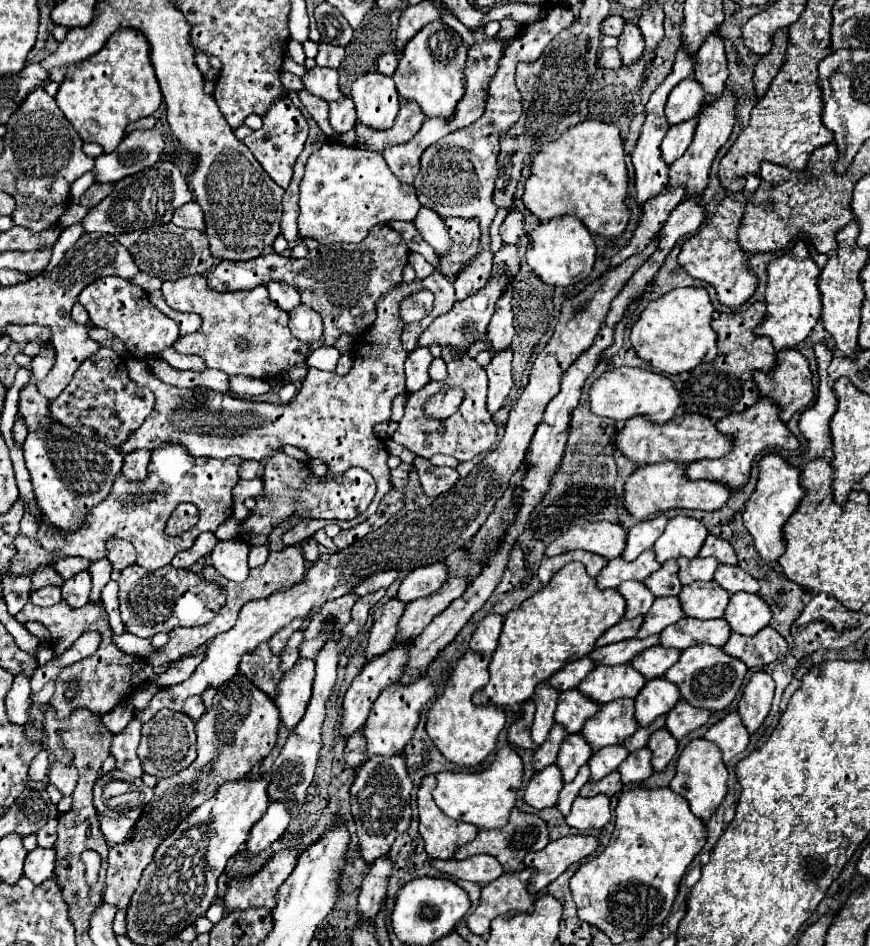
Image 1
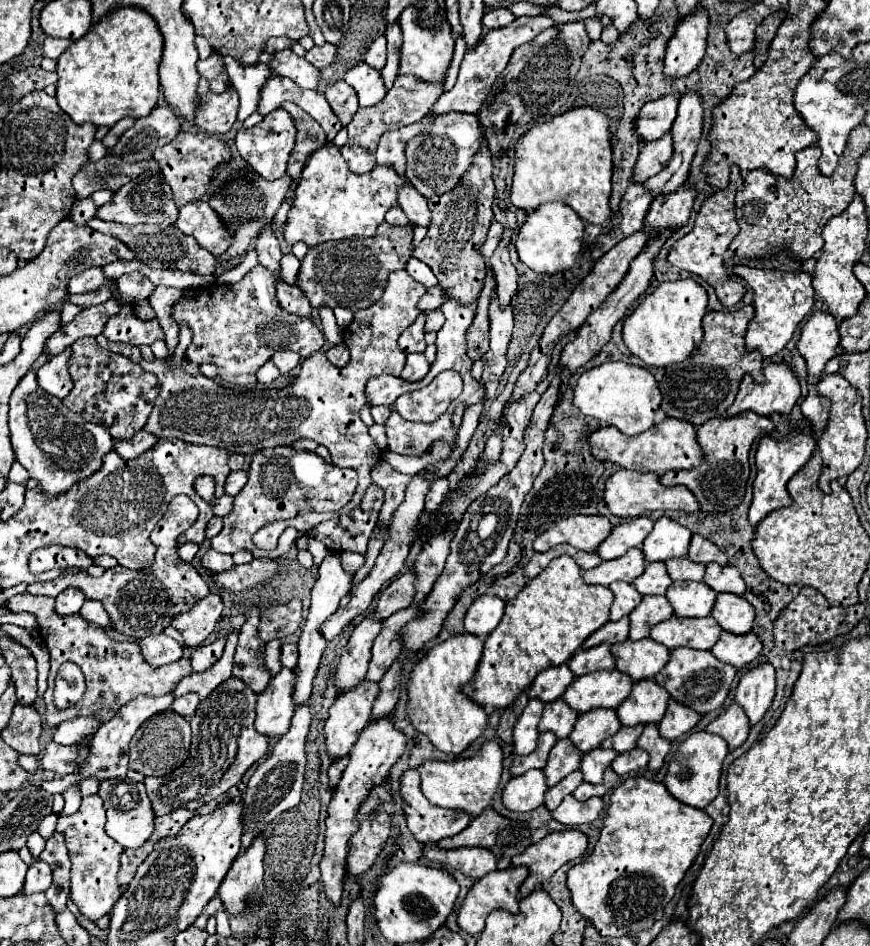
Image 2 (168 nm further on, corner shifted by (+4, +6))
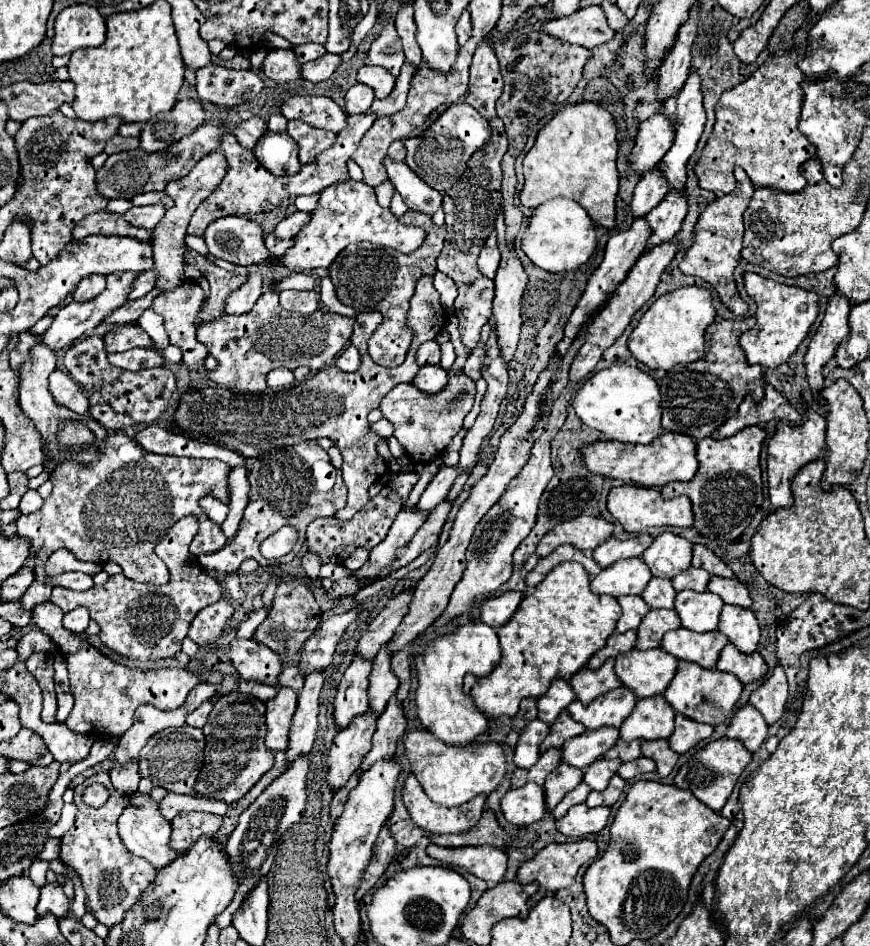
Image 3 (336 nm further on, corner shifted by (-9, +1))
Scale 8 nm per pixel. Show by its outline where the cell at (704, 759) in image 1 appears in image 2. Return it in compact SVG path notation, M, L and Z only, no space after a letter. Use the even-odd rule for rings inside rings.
M697 731L697 733L689 735L679 745L677 753L669 761L669 769L667 769L667 775L663 781L665 787L669 789L669 793L673 793L675 799L683 801L685 805L705 809L709 805L709 801L713 801L719 793L721 765L723 765L723 759L727 753L729 753L727 743L717 735L709 735L705 731Z

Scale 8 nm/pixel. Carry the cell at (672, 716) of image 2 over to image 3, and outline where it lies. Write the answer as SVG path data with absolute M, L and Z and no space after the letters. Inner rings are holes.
M682 714L676 716L676 730L674 734L668 738L670 748L678 754L688 752L690 748L694 748L698 742L710 738L714 732L712 726L708 724L700 724L700 722L692 722L688 718L684 718Z

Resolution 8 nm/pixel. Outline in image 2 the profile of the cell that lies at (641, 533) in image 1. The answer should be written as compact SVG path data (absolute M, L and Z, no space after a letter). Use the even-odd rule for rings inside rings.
M639 517L629 523L617 525L611 531L611 535L607 537L607 541L603 541L603 545L599 545L599 549L597 549L599 557L617 559L623 553L627 553L627 549L641 547L641 543L651 533L651 529L653 529L653 521L649 517Z

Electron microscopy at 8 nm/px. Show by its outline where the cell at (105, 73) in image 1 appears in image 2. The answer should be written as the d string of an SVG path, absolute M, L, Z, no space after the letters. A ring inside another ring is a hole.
M119 9L119 13L111 13L111 17L103 17L99 25L91 27L85 37L73 41L57 59L59 81L55 97L59 107L77 125L93 123L95 127L113 127L121 117L145 117L159 99L157 67L161 61L161 47L163 39L159 37L159 29L155 29L155 21L151 21L147 13L139 9Z

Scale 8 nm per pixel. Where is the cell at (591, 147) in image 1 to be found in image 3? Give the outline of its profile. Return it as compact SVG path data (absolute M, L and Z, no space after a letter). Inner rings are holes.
M594 102L566 106L538 132L536 144L524 158L526 182L520 192L522 204L526 208L536 208L552 198L566 196L576 200L596 224L612 228L618 194L616 152L616 126L610 112Z

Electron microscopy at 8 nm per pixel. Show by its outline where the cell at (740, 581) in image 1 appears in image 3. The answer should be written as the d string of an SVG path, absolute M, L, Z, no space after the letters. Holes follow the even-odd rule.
M712 576L710 582L708 582L708 590L712 594L718 594L724 604L742 606L742 608L750 608L750 604L752 604L746 586L742 582L738 582L736 578L716 578L716 576Z

